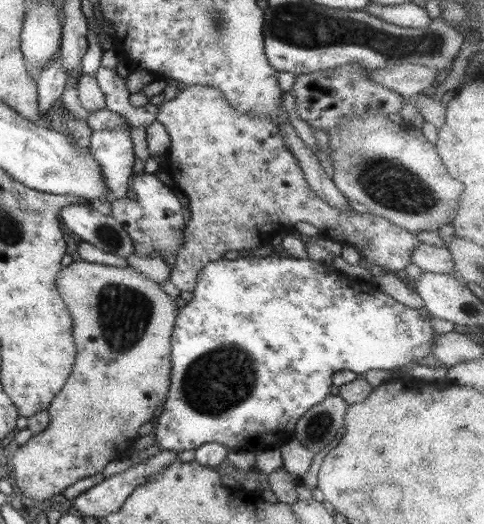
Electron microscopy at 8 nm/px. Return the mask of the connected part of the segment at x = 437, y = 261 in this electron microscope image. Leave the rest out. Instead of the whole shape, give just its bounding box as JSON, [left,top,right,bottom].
[410,242,454,274]

